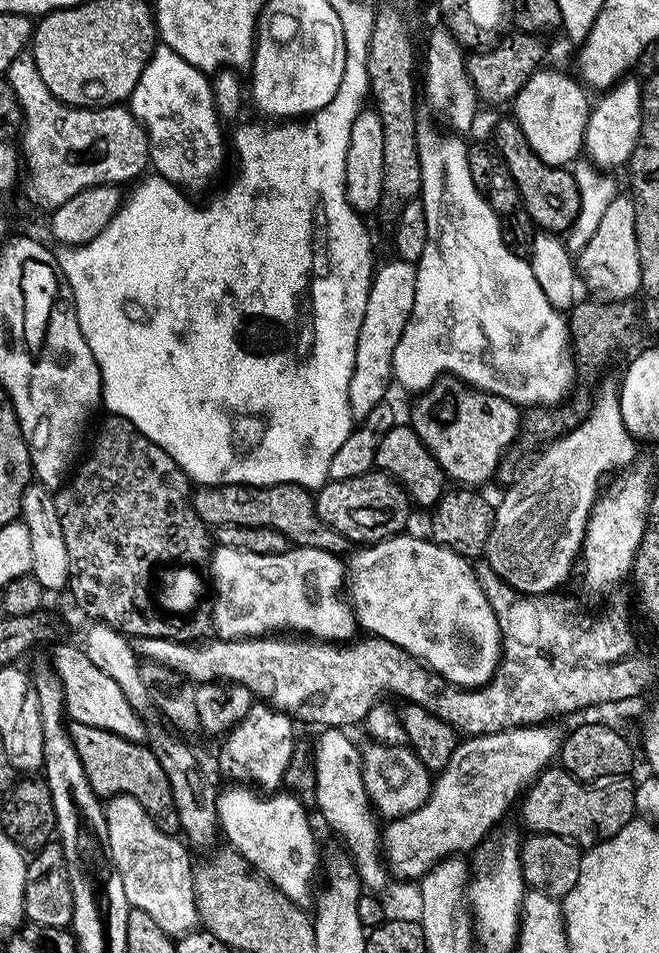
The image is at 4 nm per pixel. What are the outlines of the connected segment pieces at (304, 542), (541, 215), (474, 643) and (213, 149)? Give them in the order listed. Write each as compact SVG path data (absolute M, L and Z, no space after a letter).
M249 484L200 486L193 491L192 508L209 526L235 524L238 528L269 528L278 530L278 534L285 536L293 545L337 554L347 553L350 548L350 541L345 536L320 521L313 493L297 484L271 484L265 488Z
M514 118L498 121L492 140L496 151L506 162L506 170L510 170L510 178L514 178L514 186L518 186L518 194L522 194L524 209L533 225L548 234L567 233L578 218L580 209L580 188L576 185L575 175L567 167L542 162L542 158L534 154L530 142L526 142L526 134L522 134L522 126L518 126Z
M408 535L377 540L347 557L350 592L352 588L350 603L356 613L356 623L365 633L394 642L459 688L481 688L492 679L500 665L502 641L498 619L475 576L469 557L435 544L430 538L424 537L423 540L420 536Z
M163 46L153 48L152 57L146 62L146 70L142 70L142 78L138 78L138 86L134 86L132 91L130 111L133 118L148 129L148 158L155 175L181 190L189 190L210 183L219 174L224 164L224 132L220 129L222 117L212 96L212 80L186 62L186 58Z

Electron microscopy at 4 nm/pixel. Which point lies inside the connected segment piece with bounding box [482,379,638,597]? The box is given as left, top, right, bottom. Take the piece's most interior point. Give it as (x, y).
(538, 535)

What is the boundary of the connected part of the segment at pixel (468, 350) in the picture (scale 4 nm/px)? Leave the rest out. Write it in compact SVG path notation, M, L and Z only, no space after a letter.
M421 123L418 127L418 154L422 166L422 186L420 187L419 199L424 201L424 209L426 210L428 241L416 264L414 310L406 322L406 330L402 330L402 338L398 338L398 347L394 350L392 374L395 383L397 385L400 383L406 391L412 392L411 394L419 394L424 389L431 388L440 377L455 376L456 379L463 380L465 384L471 387L478 388L482 392L489 392L492 396L506 398L510 403L523 406L528 410L537 406L559 405L574 388L574 357L570 351L568 321L565 313L559 308L550 306L546 294L542 294L542 286L538 286L538 278L534 278L531 263L525 257L523 260L522 257L515 256L512 253L515 251L509 247L504 239L504 230L500 219L494 214L494 210L488 205L486 198L474 186L474 178L470 178L469 145L467 143L463 144L460 141L463 139L459 135L451 135L436 136L435 130L424 123Z

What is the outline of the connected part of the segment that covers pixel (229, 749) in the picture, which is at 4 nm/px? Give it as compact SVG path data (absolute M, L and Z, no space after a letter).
M264 702L253 703L242 722L236 724L223 739L225 741L218 752L219 772L236 784L258 784L256 786L263 791L277 791L296 747L294 727L292 718L284 712Z

